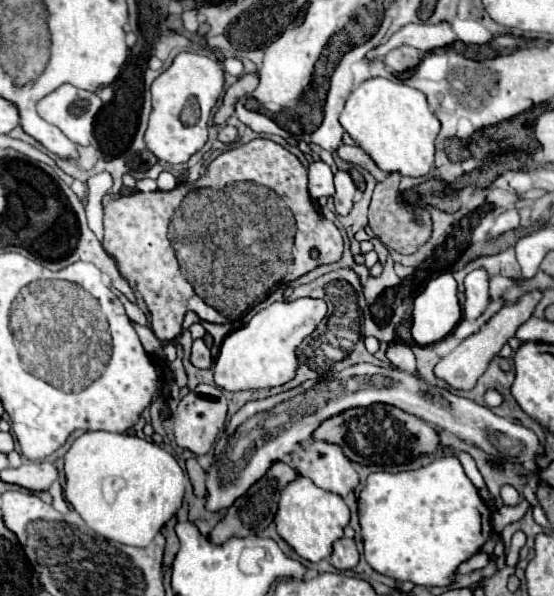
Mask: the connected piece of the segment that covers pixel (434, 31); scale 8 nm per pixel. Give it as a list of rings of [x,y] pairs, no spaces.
[[[410,23],[410,25],[404,25],[400,31],[396,31],[386,43],[368,51],[364,59],[366,61],[382,59],[388,51],[398,49],[402,45],[412,45],[418,51],[428,53],[436,47],[446,47],[454,41],[456,41],[456,35],[448,23],[440,23],[440,25],[414,25],[414,23]]]

